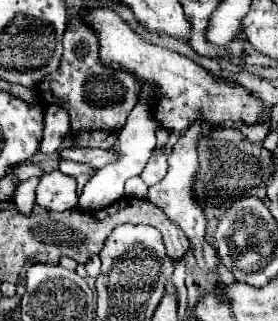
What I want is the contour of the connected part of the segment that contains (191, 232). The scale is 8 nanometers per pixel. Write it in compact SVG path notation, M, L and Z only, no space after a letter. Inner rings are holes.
M200 120L190 122L190 126L180 134L178 142L174 144L174 148L172 148L172 152L168 156L168 174L166 174L166 178L160 184L148 188L148 200L152 204L156 204L174 224L182 226L184 234L190 240L190 250L194 252L198 268L202 272L210 272L218 264L218 256L216 256L216 248L206 240L206 216L204 216L204 208L196 200L196 194L194 194L194 180L196 180L196 174L198 174L198 168L200 168L200 162L198 162L198 144L200 144L200 138L204 136L202 126L204 124Z

